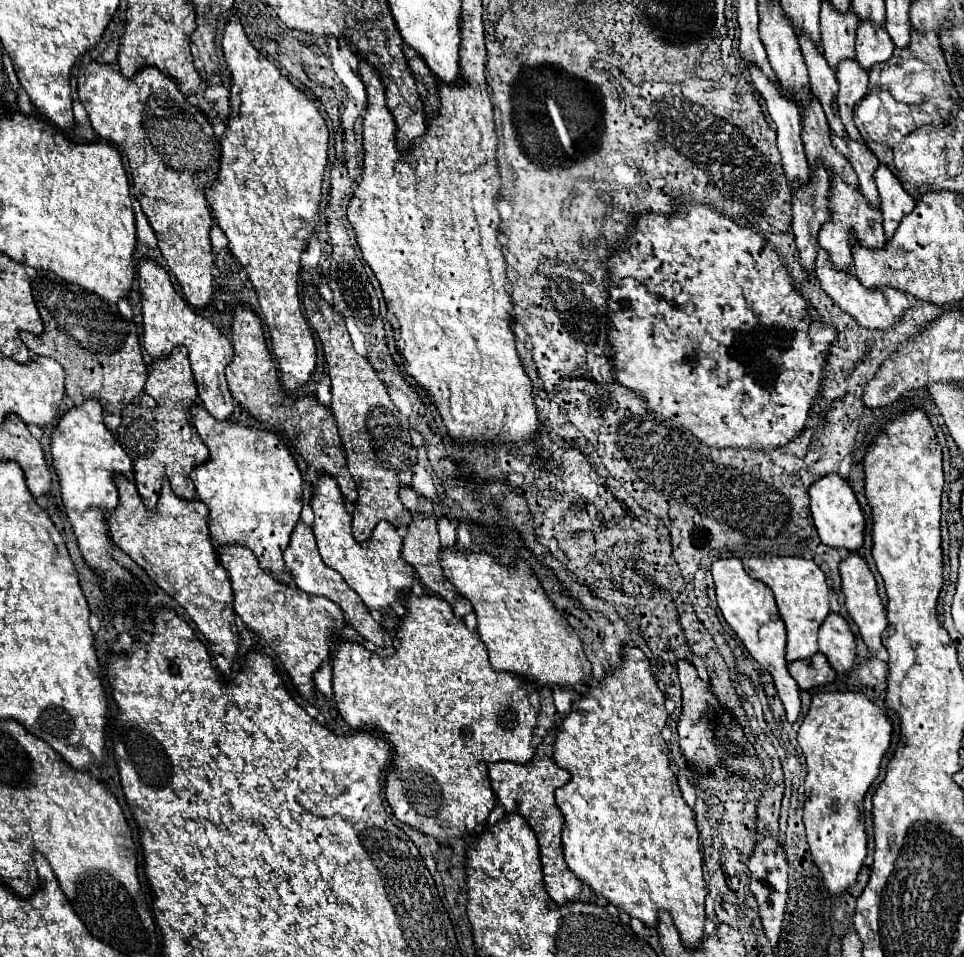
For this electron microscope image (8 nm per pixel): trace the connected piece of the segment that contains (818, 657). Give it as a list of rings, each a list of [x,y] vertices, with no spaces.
[[[817,652],[809,660],[795,660],[789,664],[789,674],[795,678],[801,690],[809,690],[813,686],[823,686],[835,680],[835,670],[829,664],[827,656]]]

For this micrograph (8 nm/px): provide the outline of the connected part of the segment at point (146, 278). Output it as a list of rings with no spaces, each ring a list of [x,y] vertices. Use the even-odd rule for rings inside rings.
[[[139,260],[137,270],[139,280],[139,292],[141,292],[141,310],[143,310],[143,346],[151,354],[151,358],[161,360],[171,352],[175,346],[183,344],[189,350],[191,370],[195,376],[197,392],[201,398],[201,404],[209,410],[209,414],[217,420],[229,420],[233,414],[233,398],[227,388],[225,380],[225,366],[233,358],[233,348],[227,336],[221,334],[221,330],[197,314],[173,288],[169,274],[163,266],[159,266],[155,260]]]

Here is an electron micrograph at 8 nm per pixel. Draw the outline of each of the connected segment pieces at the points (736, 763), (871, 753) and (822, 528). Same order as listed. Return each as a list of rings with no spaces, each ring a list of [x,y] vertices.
[[[679,660],[677,662],[677,672],[679,672],[681,692],[683,692],[683,698],[681,698],[683,710],[681,710],[681,716],[679,716],[679,722],[677,722],[677,732],[679,732],[681,750],[683,750],[685,758],[695,768],[699,768],[703,774],[711,772],[717,760],[723,760],[727,768],[733,768],[733,770],[737,770],[741,774],[747,772],[749,778],[763,776],[761,760],[757,758],[757,754],[755,754],[755,750],[753,750],[753,746],[749,742],[745,744],[747,754],[739,754],[741,752],[739,750],[739,740],[743,740],[741,738],[743,728],[735,722],[731,712],[725,710],[717,702],[713,690],[703,684],[703,680],[697,674],[697,668],[693,664],[689,664],[687,660]]]
[[[817,692],[797,732],[807,762],[805,830],[811,856],[819,866],[829,894],[855,884],[865,860],[863,798],[879,774],[879,764],[891,742],[891,720],[861,692]]]
[[[835,472],[821,476],[817,482],[809,486],[809,500],[811,500],[813,524],[823,544],[833,546],[833,548],[845,548],[845,550],[859,550],[863,546],[865,518],[845,478],[841,478]]]

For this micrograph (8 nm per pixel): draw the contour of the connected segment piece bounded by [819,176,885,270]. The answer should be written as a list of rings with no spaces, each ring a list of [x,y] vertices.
[[[831,176],[829,206],[831,206],[831,218],[821,226],[819,246],[829,252],[831,262],[837,268],[849,270],[851,264],[853,264],[851,236],[857,236],[859,244],[863,244],[867,248],[883,248],[885,246],[885,232],[883,232],[881,210],[879,208],[869,208],[869,204],[865,204],[865,196],[861,196],[861,190],[853,188],[849,184],[843,184],[841,176]]]

